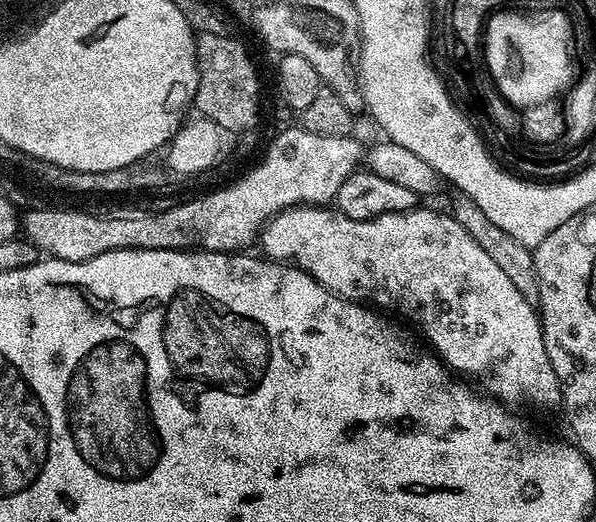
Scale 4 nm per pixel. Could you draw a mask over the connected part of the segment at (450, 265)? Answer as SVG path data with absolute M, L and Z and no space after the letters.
M331 206L287 208L263 228L262 244L261 252L266 259L300 268L344 300L362 302L388 313L400 312L423 331L430 351L452 373L470 378L486 395L508 406L528 404L531 408L551 408L560 403L559 379L553 374L549 354L545 354L538 311L493 263L493 258L473 242L465 226L446 211L434 212L416 206L408 212L385 214L374 220L354 220Z

